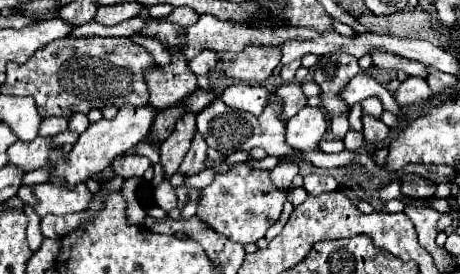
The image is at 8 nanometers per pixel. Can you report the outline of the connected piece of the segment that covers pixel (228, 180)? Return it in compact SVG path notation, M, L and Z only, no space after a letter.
M234 163L226 173L216 173L214 181L200 191L198 219L236 243L256 243L280 219L288 189L270 183L270 171L250 167L248 163Z

